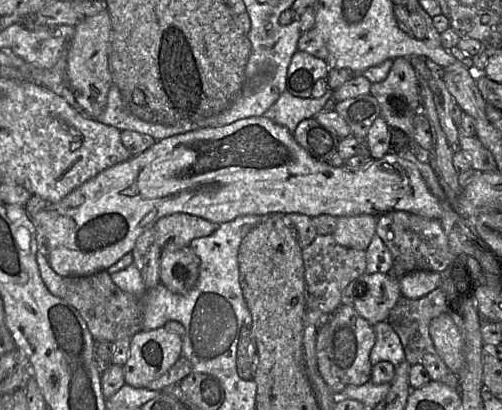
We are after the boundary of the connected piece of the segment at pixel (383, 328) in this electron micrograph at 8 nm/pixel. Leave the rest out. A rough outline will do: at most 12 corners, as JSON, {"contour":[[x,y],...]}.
{"contour":[[388,321],[374,325],[372,367],[406,360],[400,338]]}

